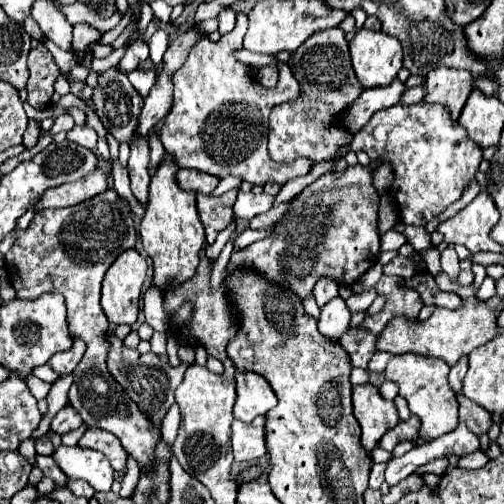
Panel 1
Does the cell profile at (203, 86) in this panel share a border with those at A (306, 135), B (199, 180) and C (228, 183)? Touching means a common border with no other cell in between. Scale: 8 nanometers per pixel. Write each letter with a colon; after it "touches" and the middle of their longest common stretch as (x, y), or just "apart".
A: touches (268, 123)
B: touches (201, 171)
C: touches (232, 175)

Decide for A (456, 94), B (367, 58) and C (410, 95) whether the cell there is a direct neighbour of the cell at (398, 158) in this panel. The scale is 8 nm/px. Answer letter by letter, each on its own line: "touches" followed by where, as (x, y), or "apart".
A: touches (441, 105)
B: apart
C: touches (409, 104)

